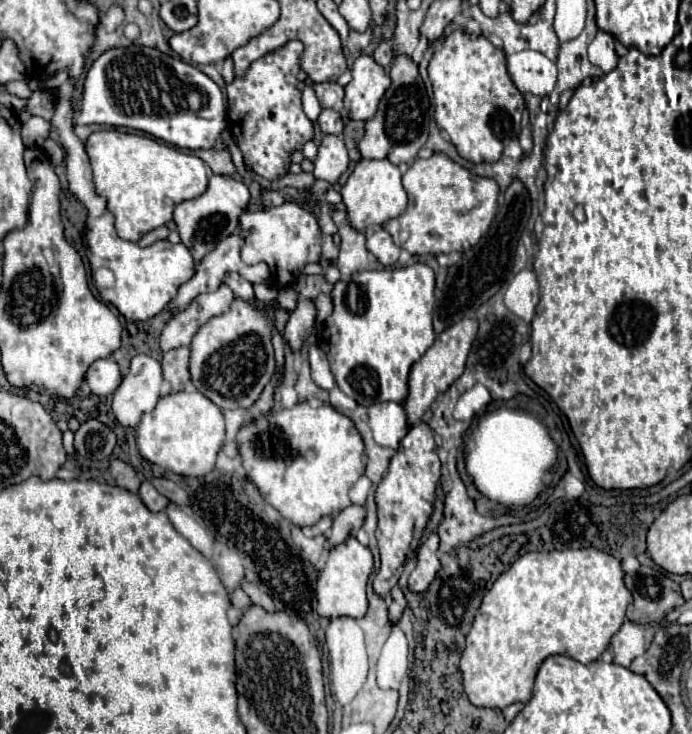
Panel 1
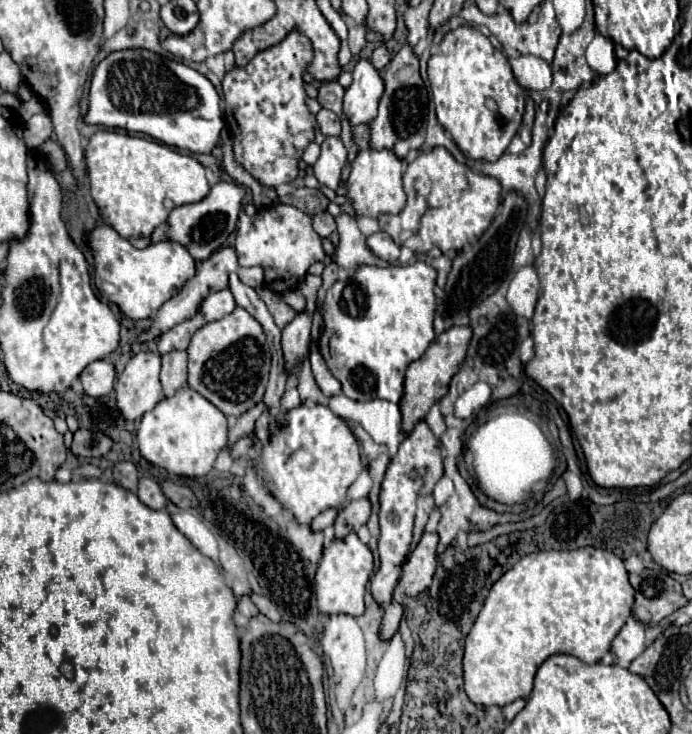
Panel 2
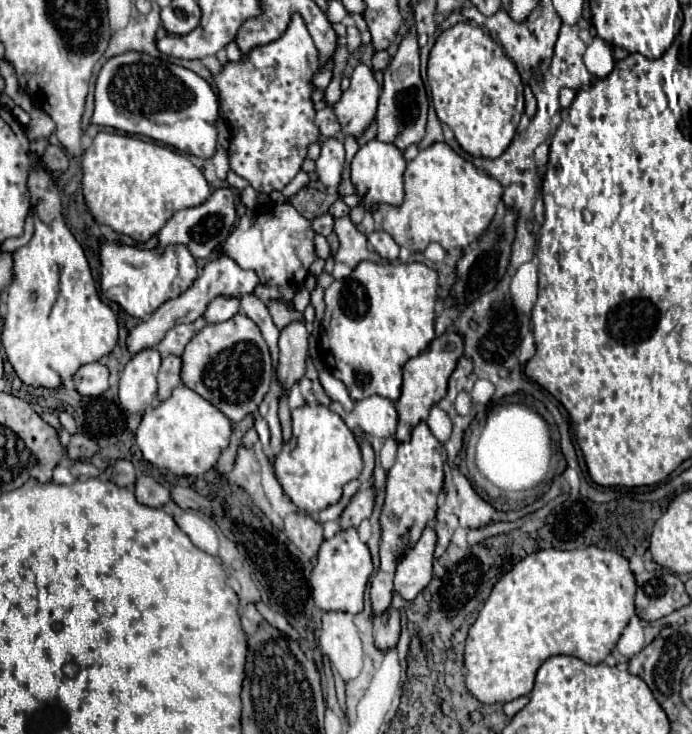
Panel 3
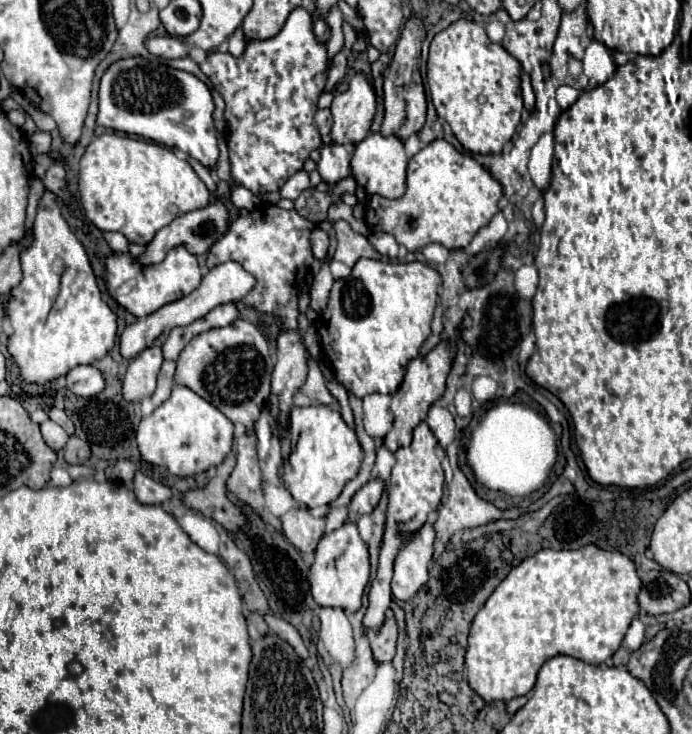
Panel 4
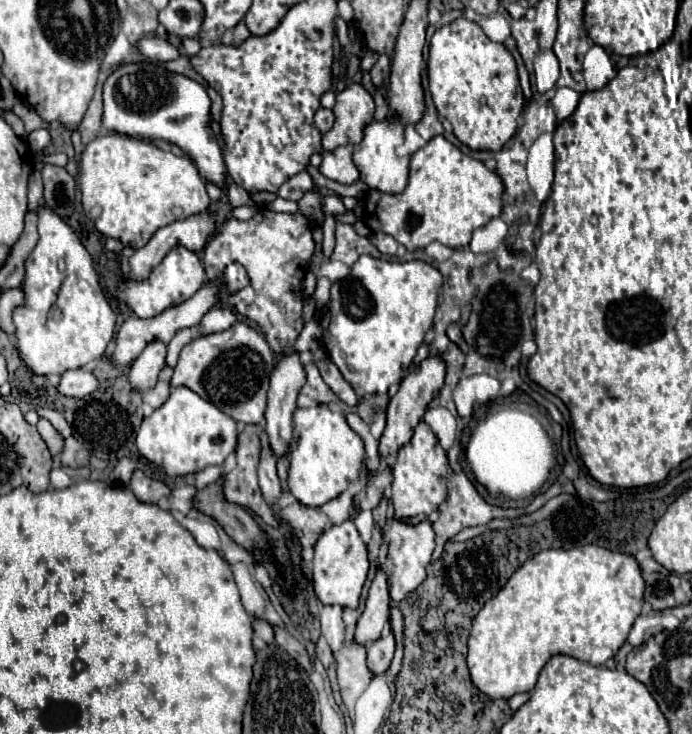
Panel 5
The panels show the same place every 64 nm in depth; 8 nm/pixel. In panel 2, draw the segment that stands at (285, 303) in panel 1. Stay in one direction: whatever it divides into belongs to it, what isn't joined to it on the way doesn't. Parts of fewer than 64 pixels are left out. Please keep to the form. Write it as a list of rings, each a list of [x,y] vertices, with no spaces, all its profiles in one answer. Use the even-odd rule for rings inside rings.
[[[292,290],[292,292],[288,292],[286,296],[284,296],[284,302],[288,302],[294,310],[298,310],[298,312],[302,312],[304,308],[306,308],[306,298],[304,298],[304,294],[300,292],[300,290]]]

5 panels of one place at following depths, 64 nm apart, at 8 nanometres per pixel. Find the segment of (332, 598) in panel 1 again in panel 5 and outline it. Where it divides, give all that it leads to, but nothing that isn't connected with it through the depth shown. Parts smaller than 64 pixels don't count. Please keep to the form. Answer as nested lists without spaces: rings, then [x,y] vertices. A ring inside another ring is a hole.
[[[352,520],[326,528],[316,546],[312,560],[312,584],[322,604],[340,604],[342,608],[358,608],[358,598],[368,572],[368,550]]]

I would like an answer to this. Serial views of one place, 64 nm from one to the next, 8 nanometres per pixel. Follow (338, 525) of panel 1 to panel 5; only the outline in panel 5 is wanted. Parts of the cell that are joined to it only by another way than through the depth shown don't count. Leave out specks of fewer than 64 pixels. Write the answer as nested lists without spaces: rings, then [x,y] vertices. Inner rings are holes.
[[[386,468],[386,470],[380,470],[378,474],[370,476],[368,478],[368,484],[366,488],[354,496],[354,506],[358,510],[372,510],[378,506],[382,494],[384,494],[384,488],[392,482],[392,470]]]

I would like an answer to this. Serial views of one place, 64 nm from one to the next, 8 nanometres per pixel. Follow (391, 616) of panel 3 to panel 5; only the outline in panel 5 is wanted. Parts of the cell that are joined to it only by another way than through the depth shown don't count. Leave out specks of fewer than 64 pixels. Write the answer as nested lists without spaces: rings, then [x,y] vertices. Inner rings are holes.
[[[388,634],[388,636],[384,636],[376,642],[368,642],[366,652],[368,652],[366,662],[370,666],[372,676],[384,674],[390,668],[390,662],[392,662],[392,656],[394,656],[394,636]]]

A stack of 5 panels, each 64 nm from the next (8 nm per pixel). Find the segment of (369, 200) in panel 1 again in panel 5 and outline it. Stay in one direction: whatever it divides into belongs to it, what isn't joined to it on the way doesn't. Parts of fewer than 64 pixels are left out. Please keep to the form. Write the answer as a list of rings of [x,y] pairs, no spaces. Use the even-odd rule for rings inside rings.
[[[396,114],[392,118],[372,120],[370,124],[366,124],[362,142],[354,146],[354,164],[360,172],[360,180],[366,182],[370,188],[386,194],[402,192],[408,184],[408,162],[410,162],[410,156],[398,154],[398,146],[402,144],[404,144],[404,126]]]

